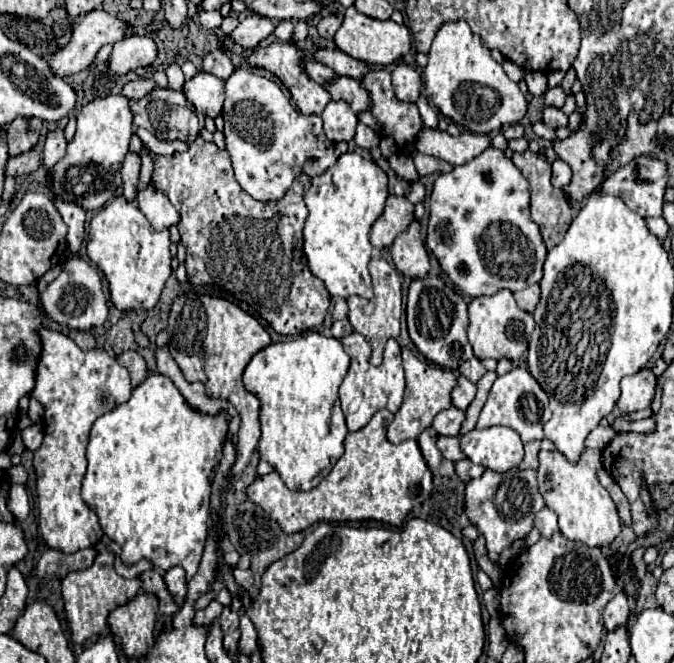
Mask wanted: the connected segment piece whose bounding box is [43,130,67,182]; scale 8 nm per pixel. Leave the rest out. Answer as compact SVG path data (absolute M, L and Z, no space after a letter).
M61 130L51 132L51 134L47 136L45 150L43 150L43 166L45 166L45 172L47 172L47 180L49 180L49 182L51 182L53 166L65 156L65 148L67 148L67 142L65 142Z

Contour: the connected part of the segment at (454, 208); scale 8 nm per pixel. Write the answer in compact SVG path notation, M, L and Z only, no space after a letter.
M487 148L471 162L455 166L435 180L429 196L427 246L461 292L469 296L495 294L501 288L515 292L541 280L547 250L541 242L537 224L529 218L529 194L529 182L517 170L513 160L497 148Z

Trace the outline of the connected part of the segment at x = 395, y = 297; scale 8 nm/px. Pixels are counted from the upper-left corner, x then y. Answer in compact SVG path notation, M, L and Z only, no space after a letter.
M371 258L369 262L369 272L373 278L373 292L375 292L375 308L371 314L365 314L365 306L367 300L361 296L349 296L347 304L349 304L349 320L355 332L363 334L365 340L369 342L373 354L371 354L371 364L379 366L383 362L383 348L385 342L389 338L397 338L399 336L399 318L401 318L401 274L399 270L389 264L385 258Z

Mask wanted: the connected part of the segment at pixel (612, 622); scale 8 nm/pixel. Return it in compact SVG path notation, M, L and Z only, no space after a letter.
M625 592L615 594L615 598L605 606L603 610L603 622L607 630L615 630L617 626L625 624L629 618L631 610L629 610L629 598Z

